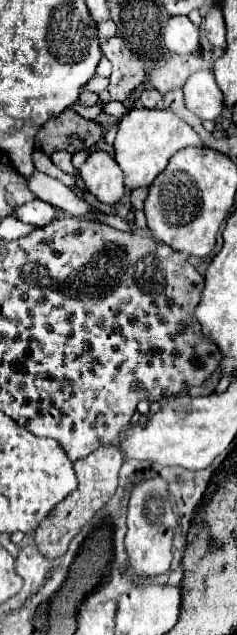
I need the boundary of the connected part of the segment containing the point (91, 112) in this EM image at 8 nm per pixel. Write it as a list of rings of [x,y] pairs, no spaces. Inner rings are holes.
[[[100,102],[100,106],[82,106],[82,104],[74,104],[72,108],[74,108],[82,118],[96,118],[96,116],[102,114],[102,102]]]

